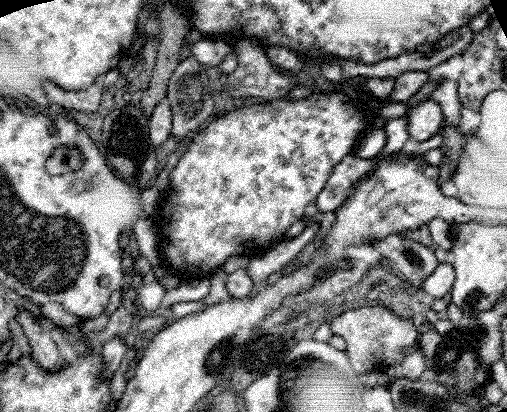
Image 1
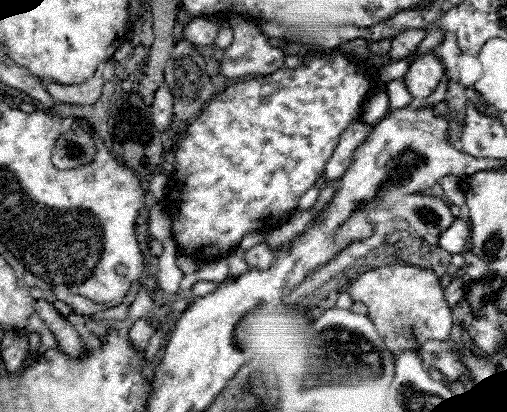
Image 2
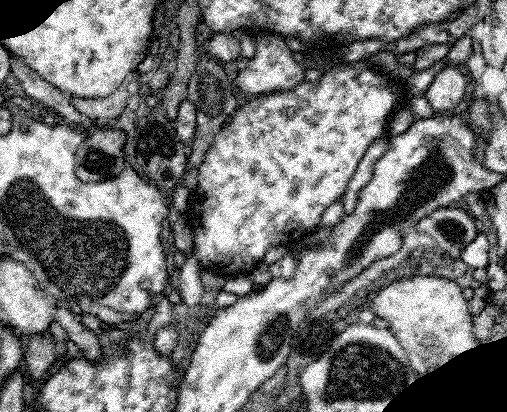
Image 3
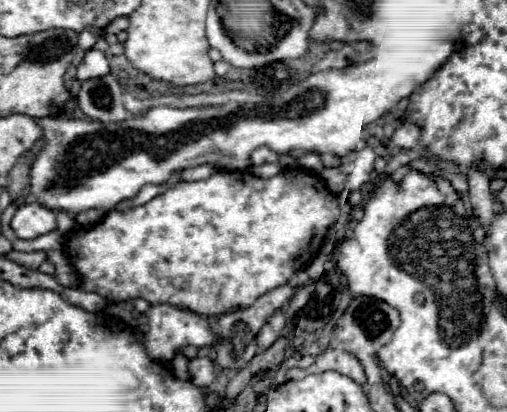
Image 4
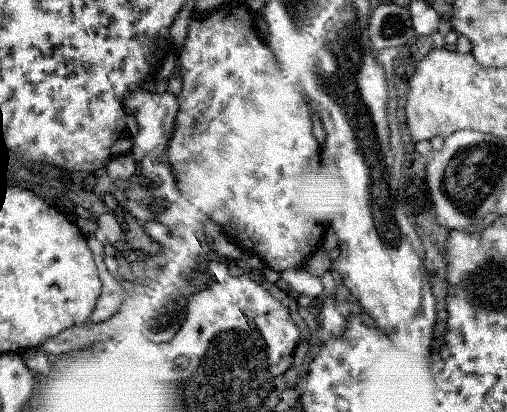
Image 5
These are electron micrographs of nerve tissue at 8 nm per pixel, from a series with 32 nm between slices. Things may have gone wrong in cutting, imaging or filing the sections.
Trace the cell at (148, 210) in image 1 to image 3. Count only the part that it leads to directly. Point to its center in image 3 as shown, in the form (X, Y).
(179, 200)

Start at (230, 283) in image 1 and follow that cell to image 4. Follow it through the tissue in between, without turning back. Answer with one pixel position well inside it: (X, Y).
(263, 156)

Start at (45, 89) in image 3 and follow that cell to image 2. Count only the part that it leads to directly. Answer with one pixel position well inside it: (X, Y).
(17, 76)

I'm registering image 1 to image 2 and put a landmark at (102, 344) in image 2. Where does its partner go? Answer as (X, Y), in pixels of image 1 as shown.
(77, 353)

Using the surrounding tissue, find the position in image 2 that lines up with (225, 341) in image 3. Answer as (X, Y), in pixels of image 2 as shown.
(202, 328)

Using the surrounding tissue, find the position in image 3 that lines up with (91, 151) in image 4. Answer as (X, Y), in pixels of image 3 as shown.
(434, 179)

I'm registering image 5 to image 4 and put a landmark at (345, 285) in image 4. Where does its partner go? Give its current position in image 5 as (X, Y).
(193, 288)

